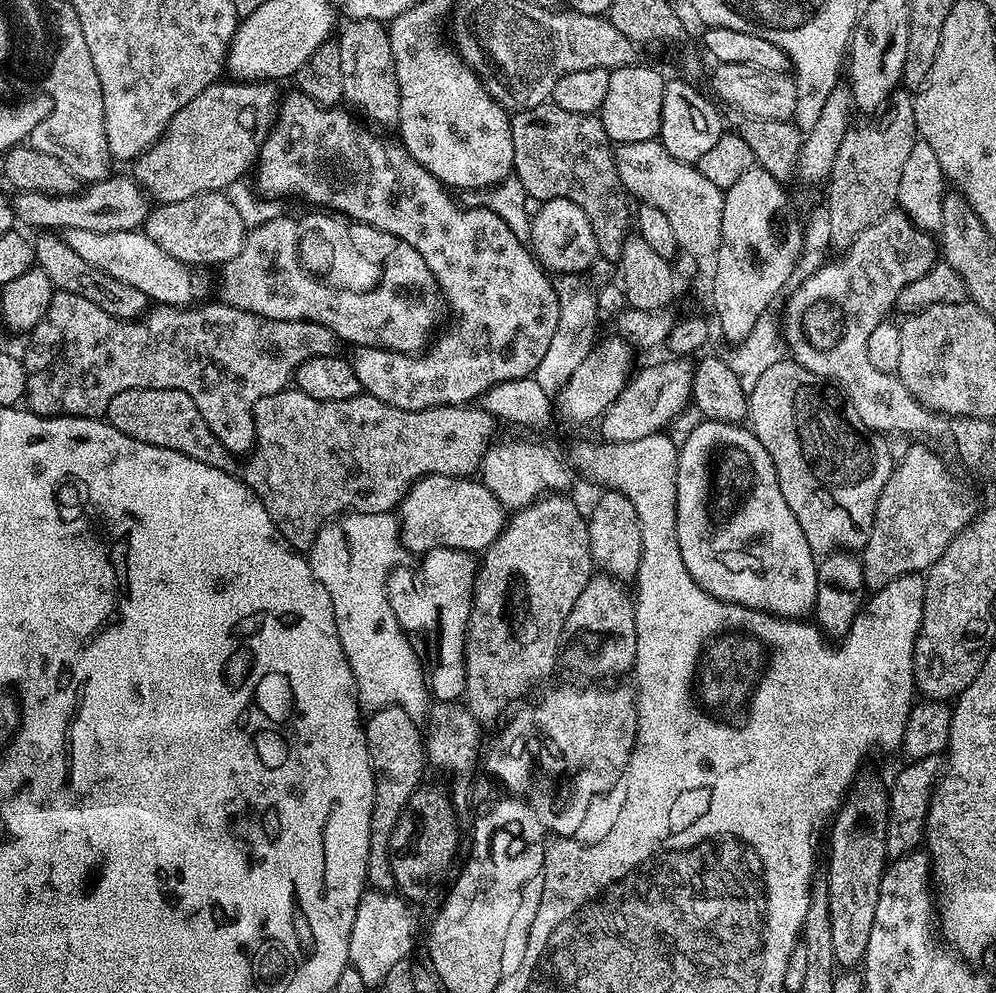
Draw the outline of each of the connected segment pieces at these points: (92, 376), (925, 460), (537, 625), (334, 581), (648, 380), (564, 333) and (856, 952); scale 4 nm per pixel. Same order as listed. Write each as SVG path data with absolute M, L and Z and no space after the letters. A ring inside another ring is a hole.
M59 290L53 291L52 301L50 302L46 314L42 319L38 321L36 325L33 326L30 335L27 337L28 349L22 352L22 363L24 365L24 400L26 401L27 411L37 412L40 416L87 416L89 418L100 418L107 413L108 407L110 406L110 398L114 398L114 394L122 394L122 390L134 390L135 388L165 388L166 390L182 390L190 398L194 398L194 406L198 406L198 414L202 414L202 418L206 422L206 426L214 434L214 438L218 438L218 442L222 447L228 451L233 457L244 456L247 457L249 453L253 451L256 447L256 427L254 426L254 418L252 417L252 411L254 406L258 402L258 398L263 396L269 396L270 394L278 394L279 392L285 391L293 383L296 368L303 360L309 360L310 358L318 358L319 356L331 356L337 351L338 341L335 334L331 332L326 326L321 324L315 324L309 320L275 320L274 318L266 318L265 316L255 316L252 312L247 312L246 310L238 310L234 306L225 304L223 302L204 302L199 306L189 306L187 308L172 308L168 304L161 304L159 306L149 307L148 311L144 313L143 316L135 320L119 320L114 318L110 314L106 314L106 310L102 310L102 306L94 306L94 302L90 302L87 298L82 298L78 294L70 294L69 292L62 292Z
M924 442L909 444L904 457L893 463L886 486L882 486L872 529L862 549L864 586L868 590L883 588L900 576L927 573L946 546L978 514L975 498L956 485L941 453L931 452Z
M545 494L507 517L496 541L479 557L464 642L464 704L481 725L494 723L506 704L526 693L534 680L557 663L566 618L593 575L585 513L564 494Z
M392 512L341 515L316 533L316 541L307 553L313 574L326 586L326 594L330 594L330 602L334 602L338 638L356 679L361 709L375 710L393 704L420 722L427 716L430 705L426 668L417 649L416 652L412 649L409 633L400 627L386 587L386 574L401 567L409 556L400 539L397 517Z
M667 358L661 364L652 364L649 368L638 371L631 377L621 394L609 408L603 412L598 420L600 432L605 441L621 444L622 442L634 442L638 438L646 438L650 434L667 429L667 424L683 410L689 407L692 399L692 369L693 361L688 358Z
M597 258L586 275L583 272L561 272L555 277L556 297L560 300L560 325L550 342L550 350L546 350L546 355L542 362L538 362L534 373L538 386L542 386L542 390L549 394L555 393L565 377L573 374L581 360L581 350L587 349L594 340L588 327L596 320L596 296L592 293L591 282L587 279L592 279L596 284L604 284L611 278L612 268L614 272L613 261ZM576 348L582 349L579 351Z
M863 780L848 794L831 821L828 860L828 913L836 964L856 967L863 961L877 909L881 876L888 864L885 846L888 825L887 791L874 780Z

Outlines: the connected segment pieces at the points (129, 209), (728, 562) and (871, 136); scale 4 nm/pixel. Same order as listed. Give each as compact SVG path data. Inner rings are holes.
M109 174L103 180L93 180L88 188L77 190L71 196L51 196L41 192L17 191L11 197L12 209L17 221L25 229L98 230L99 232L130 232L139 229L150 211L150 197L131 175L115 176ZM28 227L28 228L27 228Z
M705 419L699 423L684 444L682 440L676 457L678 550L690 578L722 602L769 612L771 616L807 617L816 602L818 560L806 542L806 534L802 534L802 526L798 526L798 518L790 514L790 506L782 498L770 454L766 454L751 427Z
M911 91L893 92L890 103L879 115L865 119L868 120L865 124L853 123L842 138L842 146L838 146L838 154L834 154L834 166L826 181L826 207L830 214L830 244L833 249L849 248L866 226L874 226L878 218L897 207L902 166L918 139L913 99Z

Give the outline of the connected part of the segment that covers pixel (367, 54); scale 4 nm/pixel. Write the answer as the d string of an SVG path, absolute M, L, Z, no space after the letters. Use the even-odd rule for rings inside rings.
M362 18L348 20L345 25L345 28L343 25L338 32L338 43L342 54L344 100L365 121L373 120L376 124L399 125L400 87L394 62L394 50L390 50L390 34L385 21Z

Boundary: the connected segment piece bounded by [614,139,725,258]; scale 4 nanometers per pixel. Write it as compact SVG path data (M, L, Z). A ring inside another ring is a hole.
M659 139L617 144L614 148L614 155L618 178L622 178L622 186L628 191L629 197L636 199L637 196L641 205L649 204L657 207L666 216L669 226L674 232L674 238L683 251L699 258L715 257L722 238L722 206L724 205L725 189L714 186L714 182L702 178L702 174L696 169L695 164L684 164L678 158L674 158L660 145Z

